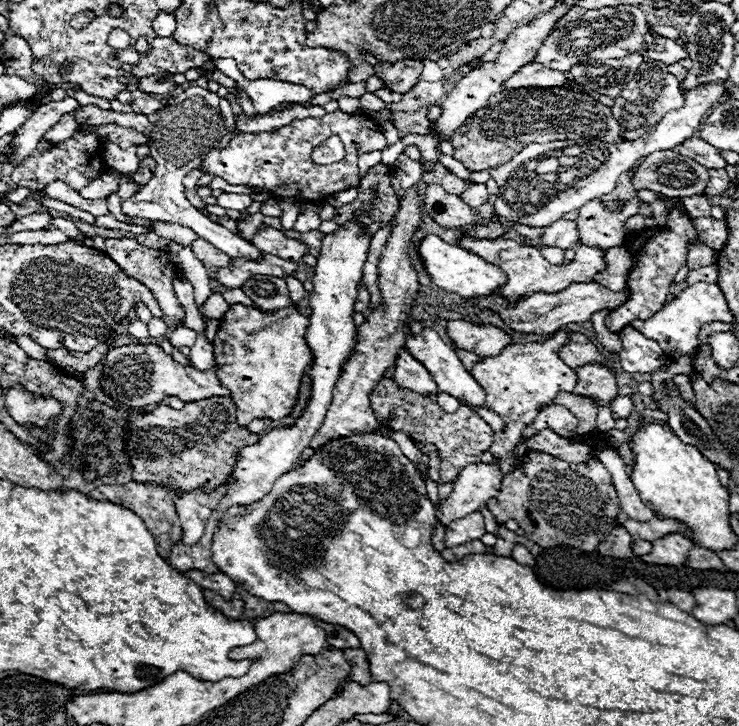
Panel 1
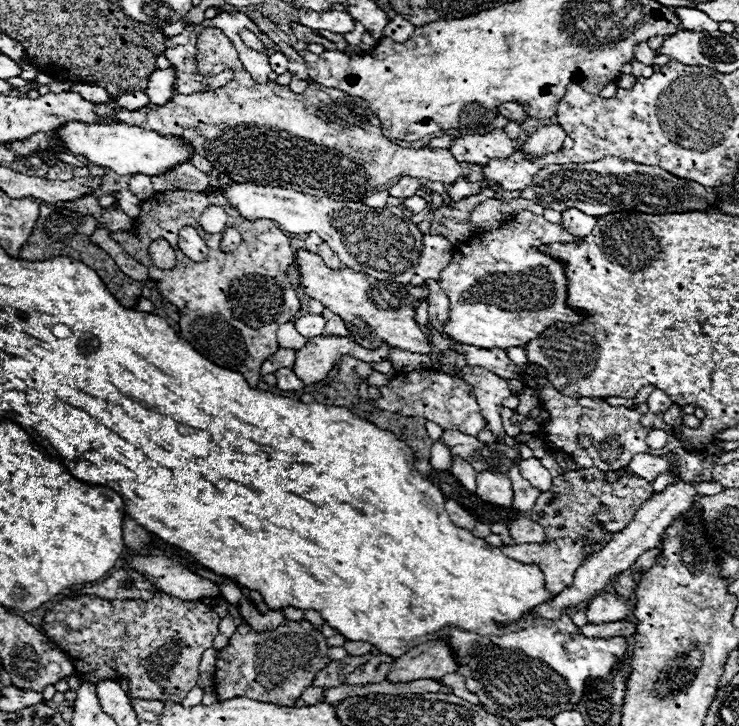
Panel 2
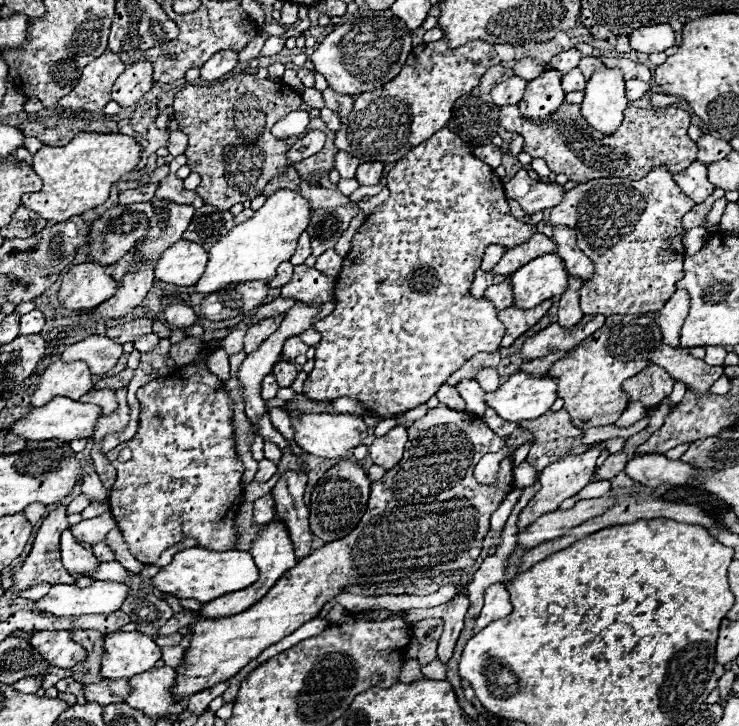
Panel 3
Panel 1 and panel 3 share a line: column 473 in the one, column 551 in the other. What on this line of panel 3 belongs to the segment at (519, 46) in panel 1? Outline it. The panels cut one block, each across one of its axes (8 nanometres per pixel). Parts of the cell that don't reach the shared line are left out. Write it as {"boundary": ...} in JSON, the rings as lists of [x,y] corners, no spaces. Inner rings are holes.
{"boundary":[[[544,70],[538,78],[528,82],[528,90],[518,108],[524,116],[532,116],[532,112],[544,112],[544,118],[550,118],[550,114],[556,112],[562,102],[564,92],[560,86],[560,74],[556,74],[556,70]]]}

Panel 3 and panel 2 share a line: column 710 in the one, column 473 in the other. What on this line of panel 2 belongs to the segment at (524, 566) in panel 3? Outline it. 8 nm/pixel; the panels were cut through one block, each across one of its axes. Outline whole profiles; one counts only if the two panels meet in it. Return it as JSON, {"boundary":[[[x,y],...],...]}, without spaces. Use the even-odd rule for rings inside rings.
{"boundary":[[[448,500],[448,502],[446,502],[446,510],[448,510],[448,514],[450,514],[450,518],[452,518],[452,522],[454,522],[456,526],[466,528],[466,530],[472,530],[472,528],[476,526],[476,520],[474,520],[458,502]]]}

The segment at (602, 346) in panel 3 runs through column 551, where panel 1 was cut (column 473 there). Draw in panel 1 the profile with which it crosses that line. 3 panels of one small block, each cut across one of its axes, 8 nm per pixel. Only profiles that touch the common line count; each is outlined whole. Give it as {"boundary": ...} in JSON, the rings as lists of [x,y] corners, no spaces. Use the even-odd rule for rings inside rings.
{"boundary":[[[556,332],[552,338],[548,338],[544,342],[532,342],[526,346],[508,344],[498,356],[482,358],[472,368],[470,374],[476,378],[476,382],[482,384],[482,388],[486,392],[486,406],[492,412],[500,414],[506,422],[506,432],[494,434],[494,442],[490,448],[492,456],[500,462],[502,474],[508,474],[512,468],[516,468],[512,464],[510,454],[520,438],[522,426],[532,422],[536,418],[536,414],[544,406],[548,406],[558,392],[574,392],[574,388],[578,384],[578,376],[576,376],[574,368],[568,368],[564,364],[564,360],[560,360],[560,356],[558,356],[558,350],[568,342],[570,342],[568,332]]]}

